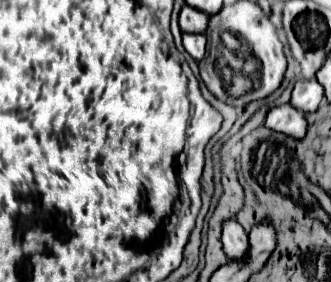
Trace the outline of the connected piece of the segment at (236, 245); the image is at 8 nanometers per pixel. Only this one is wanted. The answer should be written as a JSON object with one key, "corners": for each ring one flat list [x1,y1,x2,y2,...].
{"corners":[[236,220,224,222,222,244,224,244,224,252,228,260,238,262,238,260,244,260,248,254,248,234]]}

